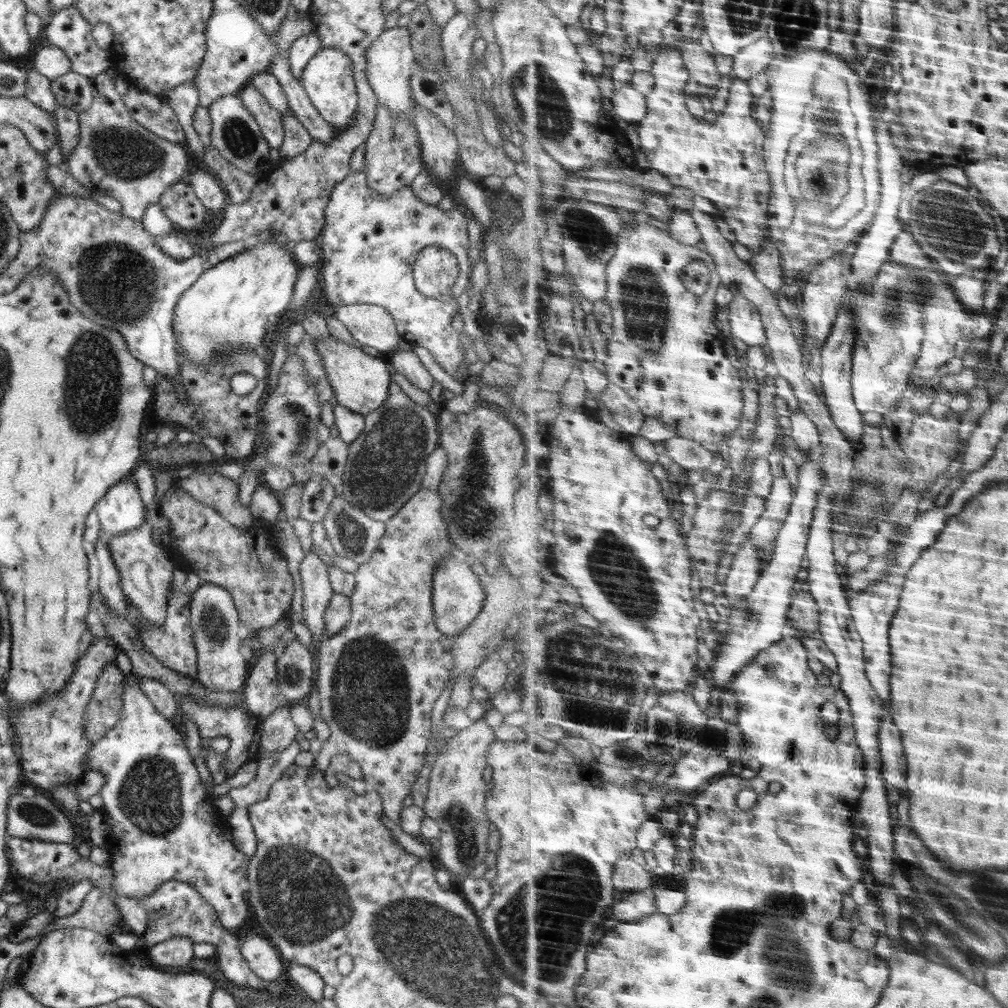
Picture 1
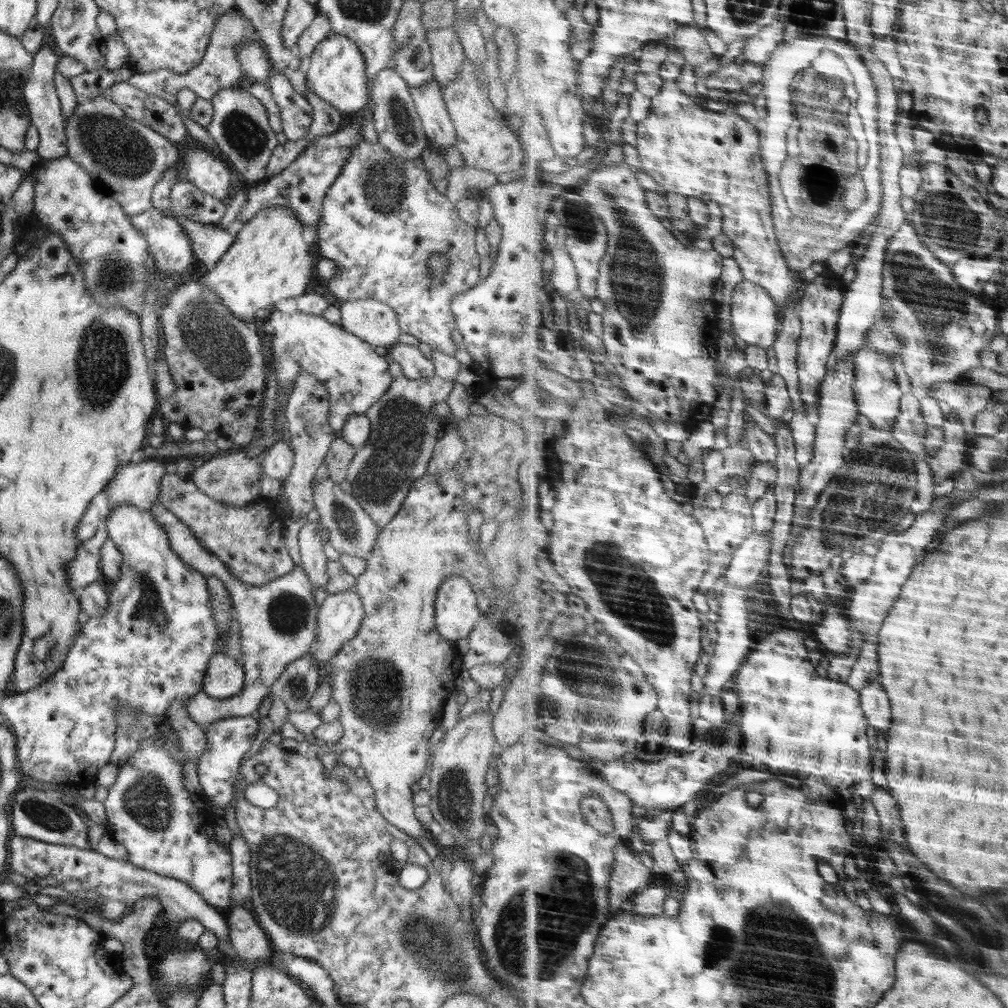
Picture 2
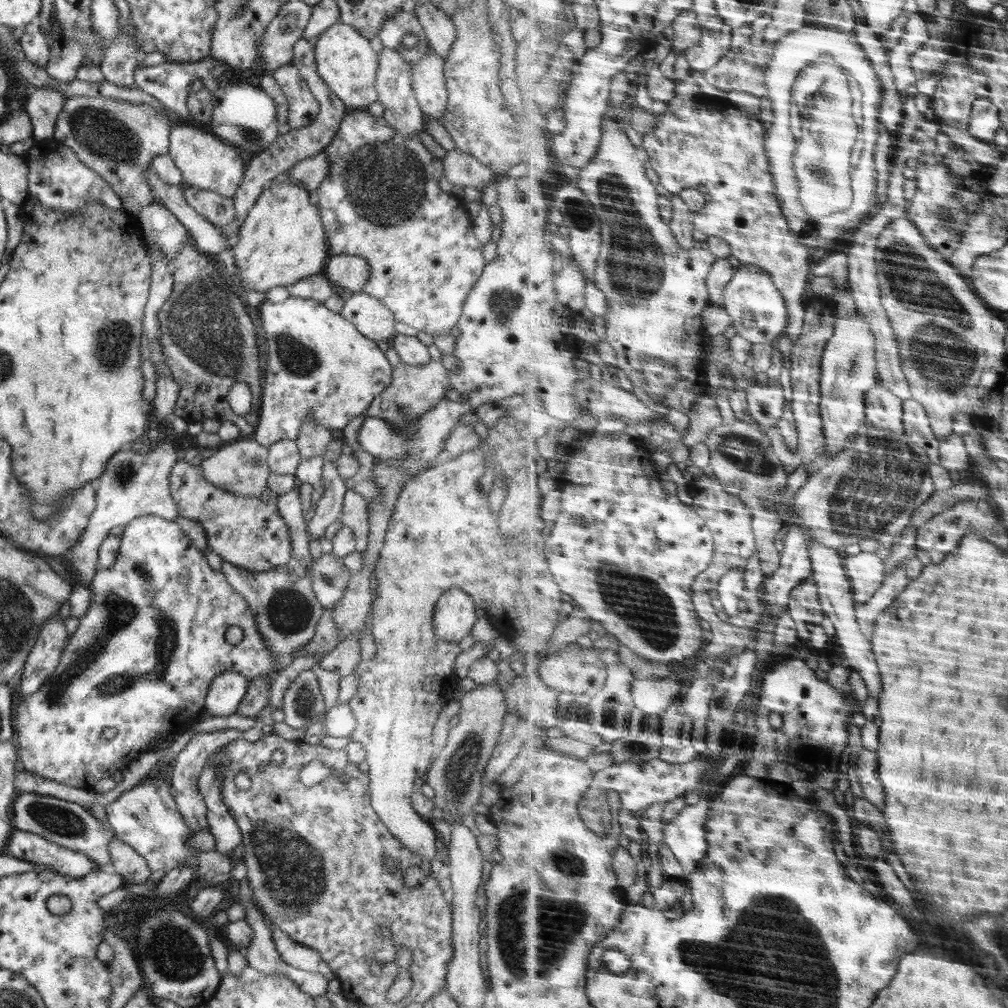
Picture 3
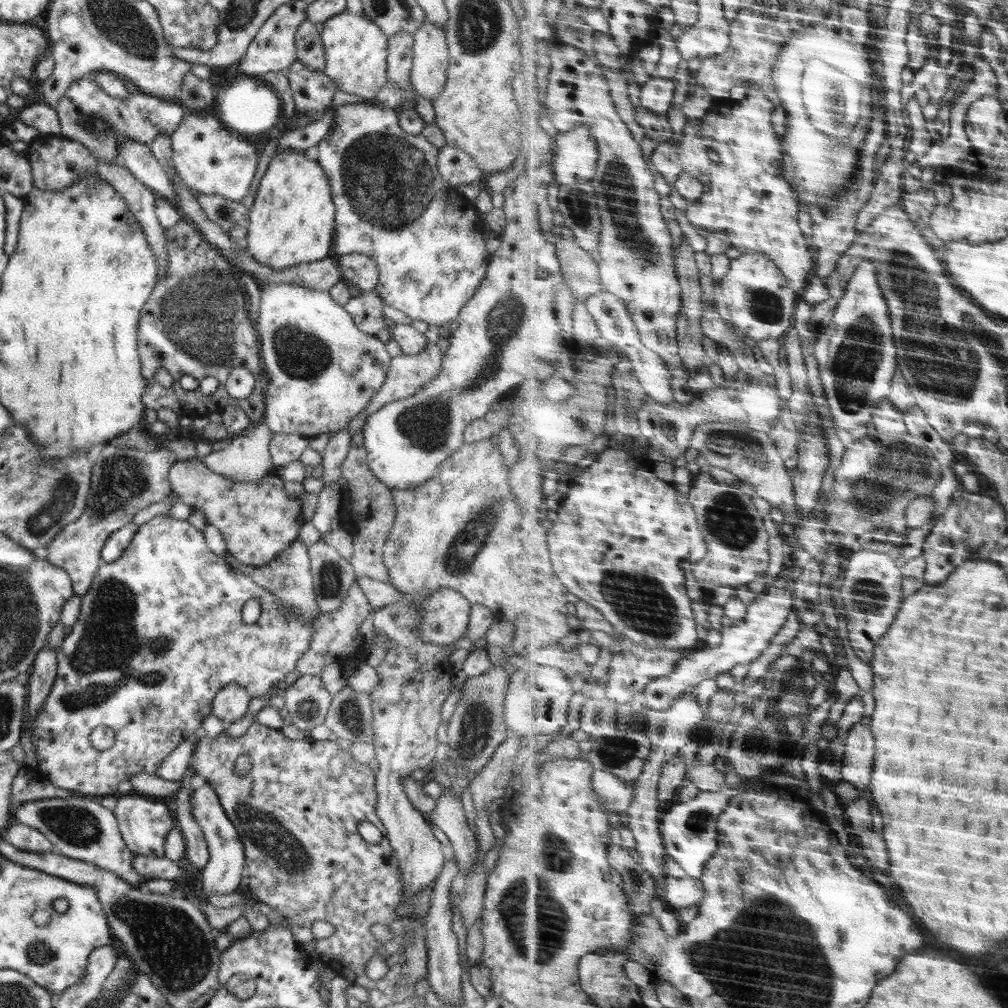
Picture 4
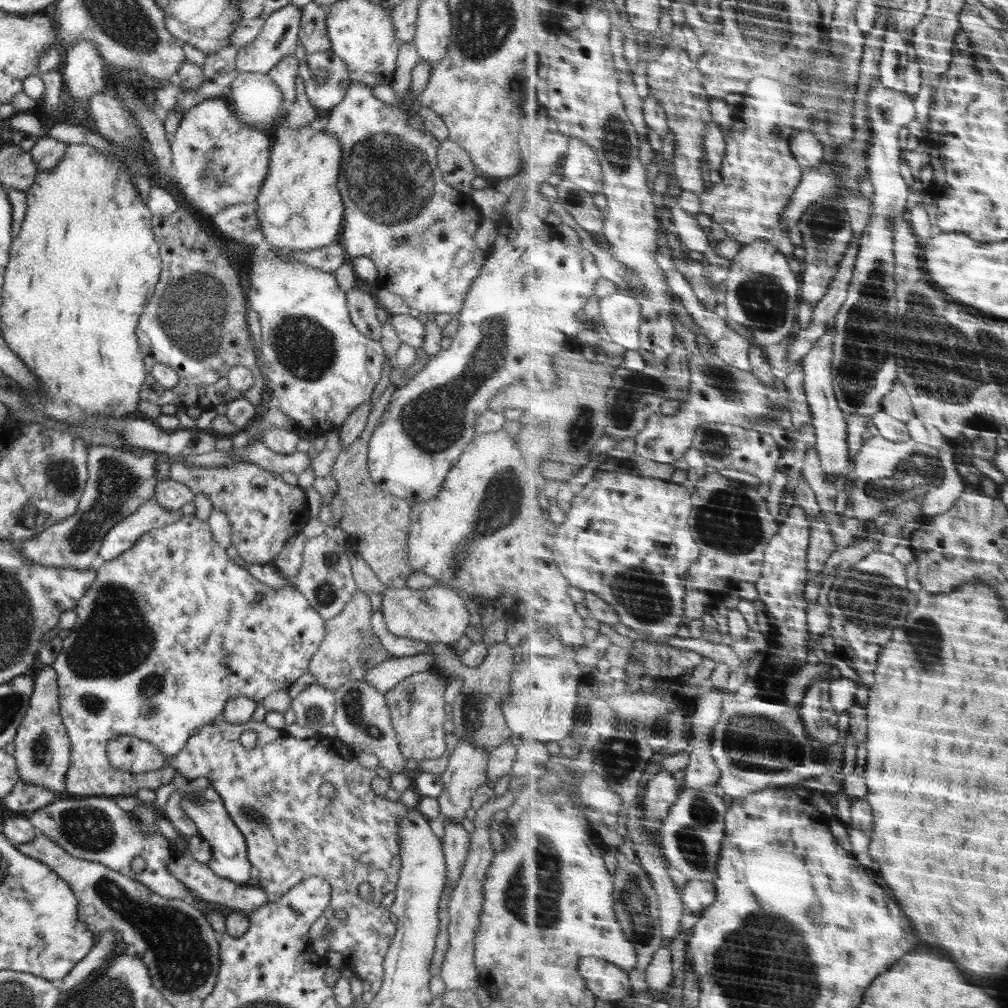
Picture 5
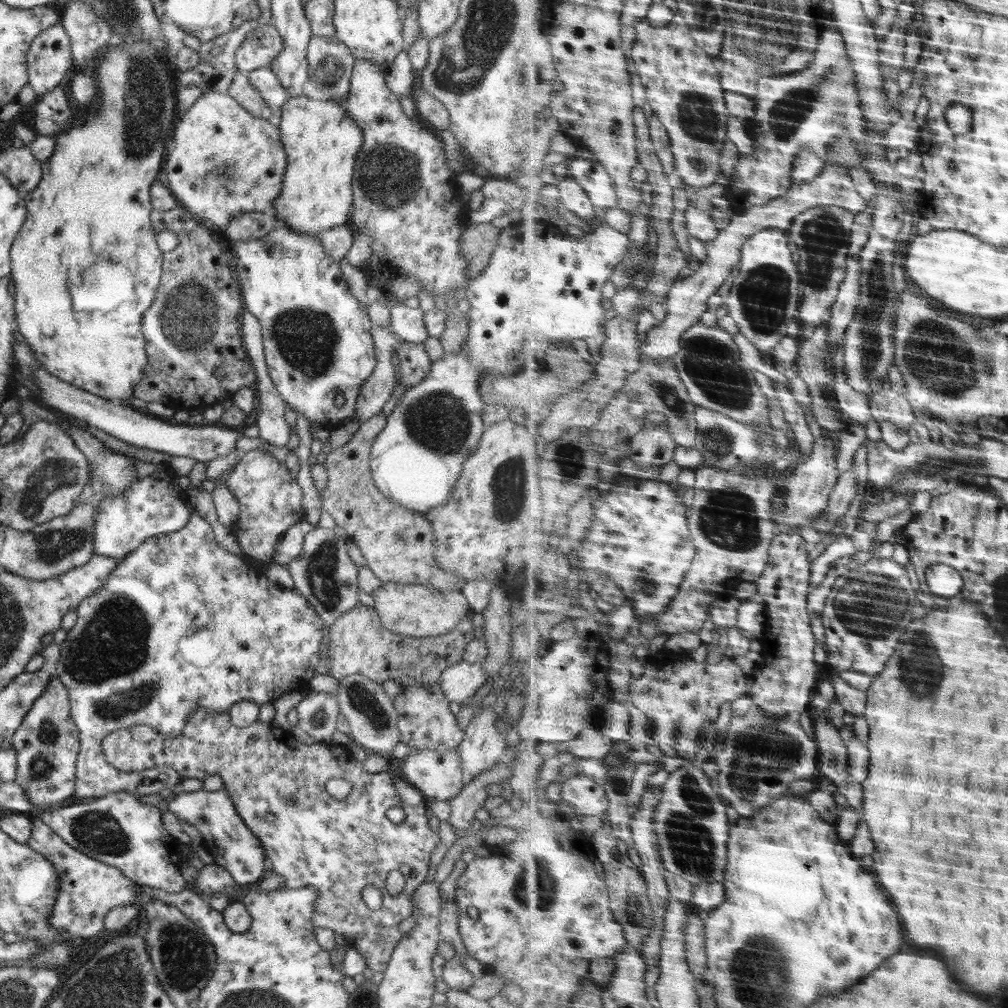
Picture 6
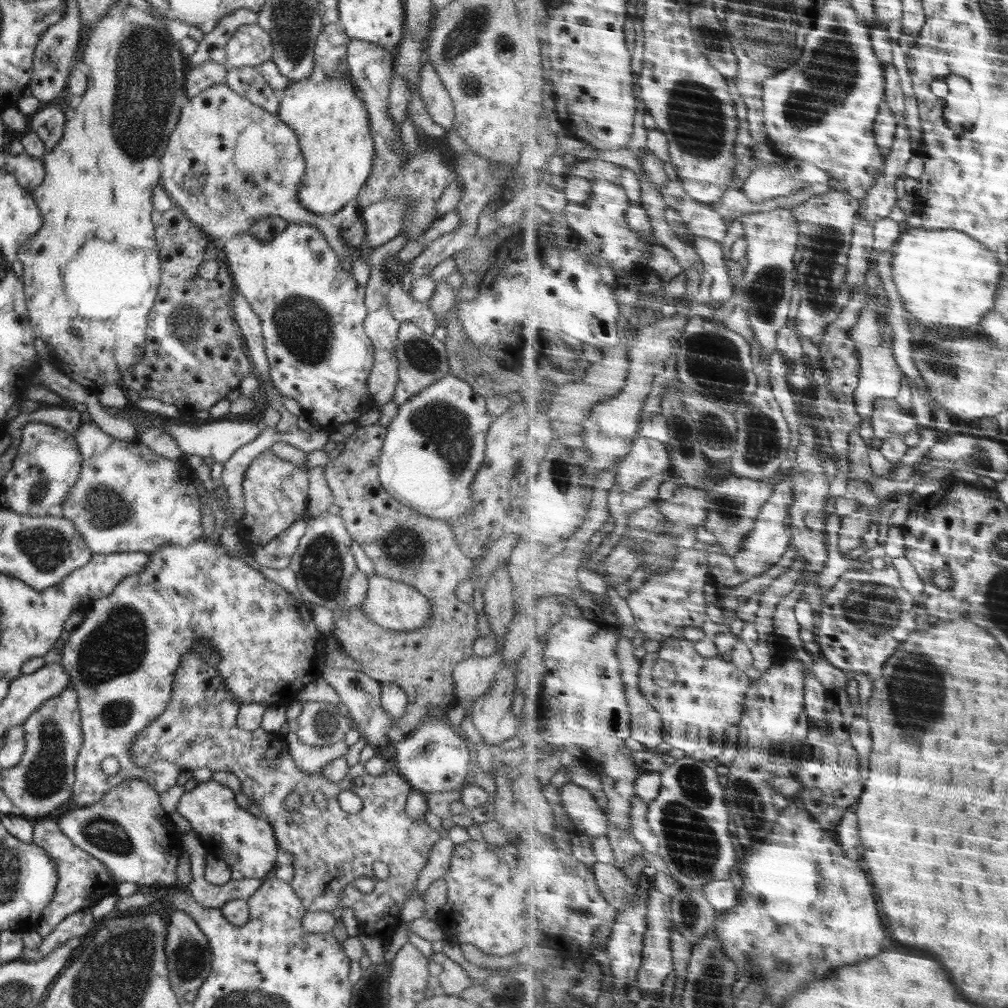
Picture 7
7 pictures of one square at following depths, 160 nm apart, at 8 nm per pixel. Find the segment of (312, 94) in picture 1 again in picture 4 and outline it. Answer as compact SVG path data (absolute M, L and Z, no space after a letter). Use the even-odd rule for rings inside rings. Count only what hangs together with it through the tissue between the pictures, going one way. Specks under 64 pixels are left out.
M348 9L325 22L321 39L325 54L323 71L338 84L338 90L354 94L360 102L370 102L386 85L388 38L380 27L364 14L350 13Z

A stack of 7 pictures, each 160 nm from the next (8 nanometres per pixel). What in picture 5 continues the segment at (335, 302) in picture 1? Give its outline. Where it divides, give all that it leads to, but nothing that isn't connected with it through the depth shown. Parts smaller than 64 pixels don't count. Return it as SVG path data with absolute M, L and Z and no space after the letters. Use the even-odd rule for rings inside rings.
M352 83L342 102L334 106L334 108L331 108L325 130L329 134L333 134L340 141L342 147L337 187L344 205L344 214L343 228L339 234L338 241L350 258L357 256L371 258L378 270L377 281L381 282L382 286L390 292L394 292L401 299L404 299L404 302L407 302L409 308L416 308L422 314L427 314L429 318L437 314L457 315L464 306L465 298L470 290L471 284L478 276L482 266L484 266L486 252L478 248L474 242L474 235L476 235L476 229L478 229L479 223L482 221L482 214L480 214L469 194L462 194L459 190L454 190L443 179L442 173L437 165L437 150L440 141L424 128L412 128L408 124L408 117L408 113L400 109L400 107L385 104L378 100L378 98L375 98L372 94L372 87L368 87L368 85L362 83Z

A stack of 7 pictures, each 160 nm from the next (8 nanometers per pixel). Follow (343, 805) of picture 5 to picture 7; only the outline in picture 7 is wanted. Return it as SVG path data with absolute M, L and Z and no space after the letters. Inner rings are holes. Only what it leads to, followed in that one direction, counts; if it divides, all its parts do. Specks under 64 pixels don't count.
M205 638L197 640L181 660L180 668L176 671L170 702L164 713L150 726L142 729L139 736L131 744L133 761L138 766L146 766L157 760L167 760L178 765L181 770L194 771L197 768L208 768L214 772L232 772L238 777L241 784L241 794L253 800L255 810L259 816L266 818L272 825L277 846L284 852L291 854L294 869L293 879L289 882L298 898L303 902L307 912L334 912L338 905L344 909L351 908L358 921L361 932L370 937L376 937L384 943L390 943L393 929L401 923L400 911L406 900L410 898L416 888L418 874L426 866L432 846L440 840L442 835L432 829L424 819L422 822L412 821L405 811L405 802L412 790L412 785L405 781L399 773L387 771L384 775L368 774L365 765L357 763L349 767L346 776L340 781L332 782L321 771L313 775L300 770L289 754L289 746L280 734L271 733L261 726L256 730L244 730L237 725L242 702L227 690L223 678L215 669L219 661L219 652L216 645L209 644ZM352 778L363 778L364 784L360 787L352 784ZM320 790L326 795L326 809L318 809L312 795ZM342 790L351 790L362 799L363 806L357 814L345 812L338 804L337 795ZM290 792L298 792L302 800L299 811L284 809L284 799ZM373 862L384 862L389 868L389 877L378 879L372 870ZM366 876L374 881L374 889L370 893L362 893L354 886L354 880Z

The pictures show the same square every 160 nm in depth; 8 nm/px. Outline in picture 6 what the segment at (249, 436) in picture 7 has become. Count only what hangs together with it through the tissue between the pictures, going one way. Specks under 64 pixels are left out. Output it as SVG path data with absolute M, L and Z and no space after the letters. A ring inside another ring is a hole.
M44 369L34 371L33 382L40 389L40 398L46 406L60 410L67 417L78 422L87 423L102 432L134 445L138 448L157 450L167 453L170 457L184 456L189 462L212 462L220 456L228 456L234 452L238 440L242 438L243 428L224 427L220 424L189 425L188 423L170 424L157 418L149 418L141 414L134 407L127 407L126 403L117 403L106 398L100 398L91 392L76 388L51 374Z

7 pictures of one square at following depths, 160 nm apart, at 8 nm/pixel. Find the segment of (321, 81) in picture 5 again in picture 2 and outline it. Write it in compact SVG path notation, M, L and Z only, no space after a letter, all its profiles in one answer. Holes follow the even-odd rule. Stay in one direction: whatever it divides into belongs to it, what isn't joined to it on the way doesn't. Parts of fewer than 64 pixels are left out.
M273 71L268 86L274 101L280 107L281 125L287 140L306 138L313 121L313 106L292 89L290 79Z

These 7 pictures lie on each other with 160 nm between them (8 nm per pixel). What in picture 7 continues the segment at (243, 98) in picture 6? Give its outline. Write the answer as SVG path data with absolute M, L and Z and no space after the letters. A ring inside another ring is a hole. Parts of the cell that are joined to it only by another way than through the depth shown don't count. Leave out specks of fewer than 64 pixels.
M254 66L231 67L227 72L227 86L236 94L270 114L279 111L280 98Z

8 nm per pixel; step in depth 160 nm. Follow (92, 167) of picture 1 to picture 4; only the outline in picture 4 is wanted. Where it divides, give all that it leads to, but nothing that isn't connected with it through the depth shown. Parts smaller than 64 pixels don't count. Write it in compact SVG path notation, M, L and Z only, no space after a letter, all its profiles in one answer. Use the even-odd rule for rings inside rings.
M89 75L74 80L54 108L59 116L60 136L83 144L97 158L97 162L117 162L119 144L125 138L149 145L159 134L171 135L189 112L176 100L160 99L139 92L130 93L130 98L123 103L100 89Z

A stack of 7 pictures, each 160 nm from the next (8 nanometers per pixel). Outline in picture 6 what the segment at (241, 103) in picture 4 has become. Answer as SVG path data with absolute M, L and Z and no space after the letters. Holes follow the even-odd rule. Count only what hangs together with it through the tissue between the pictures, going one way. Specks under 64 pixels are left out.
M270 67L251 70L246 73L250 83L254 84L260 97L270 108L282 106L290 98L288 90L282 87L280 79L270 70Z

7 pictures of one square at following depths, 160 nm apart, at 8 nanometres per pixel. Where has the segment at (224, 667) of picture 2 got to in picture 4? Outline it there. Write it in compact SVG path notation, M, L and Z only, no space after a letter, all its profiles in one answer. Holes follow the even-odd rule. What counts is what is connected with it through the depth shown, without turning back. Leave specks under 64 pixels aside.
M227 684L212 701L212 714L225 724L233 723L247 715L251 696L237 684Z

